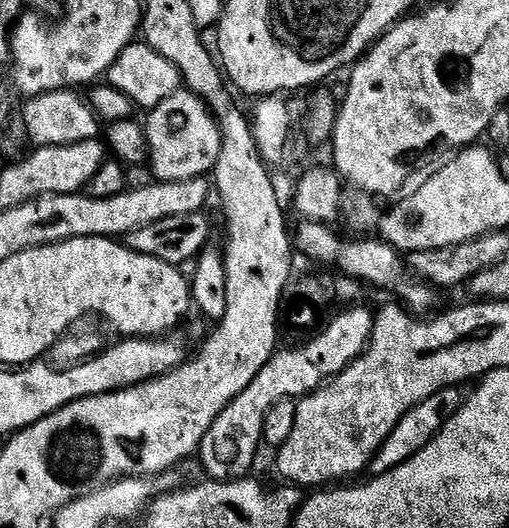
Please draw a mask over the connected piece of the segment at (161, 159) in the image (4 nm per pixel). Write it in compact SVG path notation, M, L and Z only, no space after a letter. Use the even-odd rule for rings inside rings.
M181 88L146 117L149 165L158 181L184 182L212 173L221 153L221 132L215 114L202 98L186 88Z

